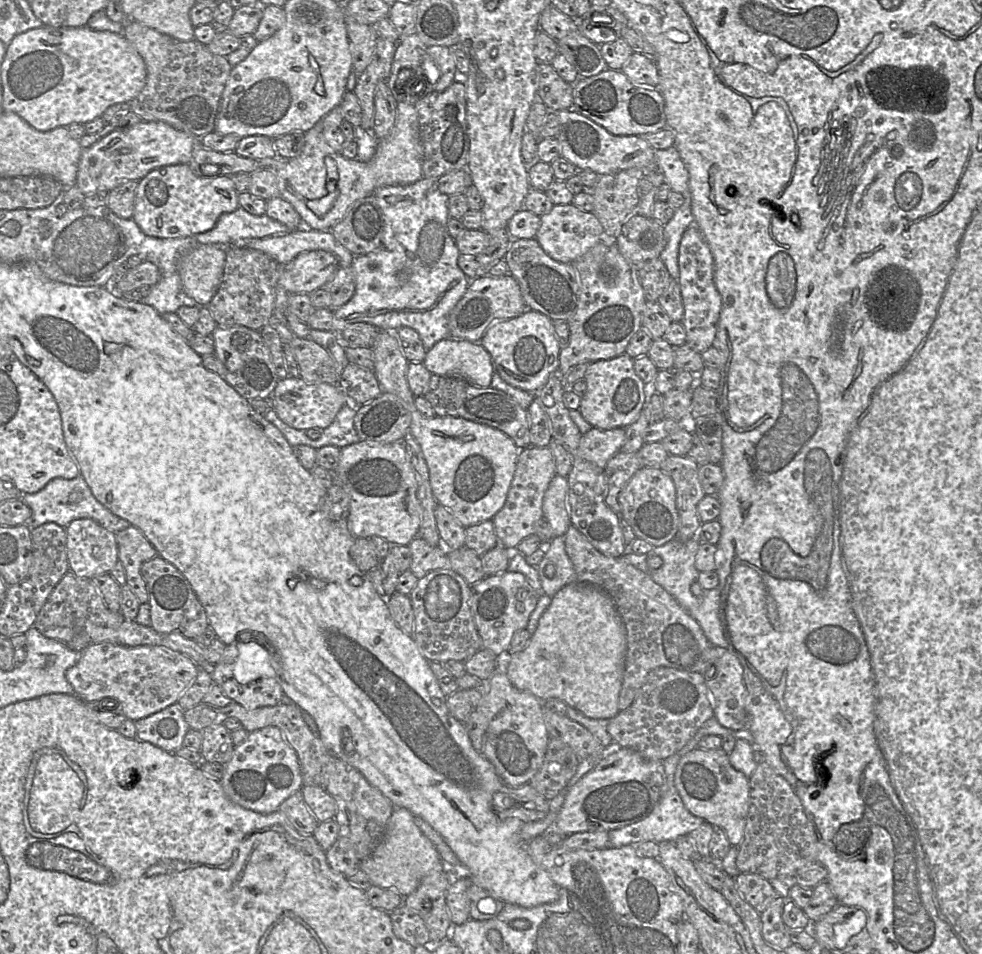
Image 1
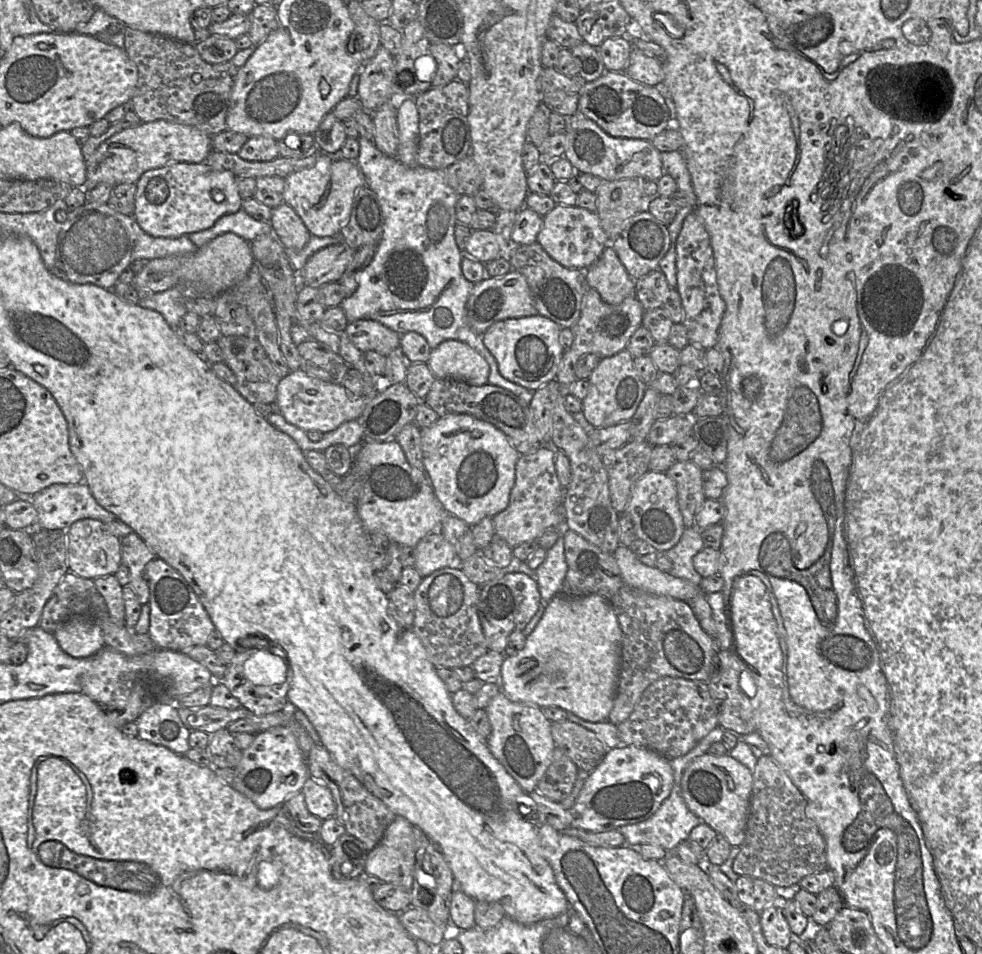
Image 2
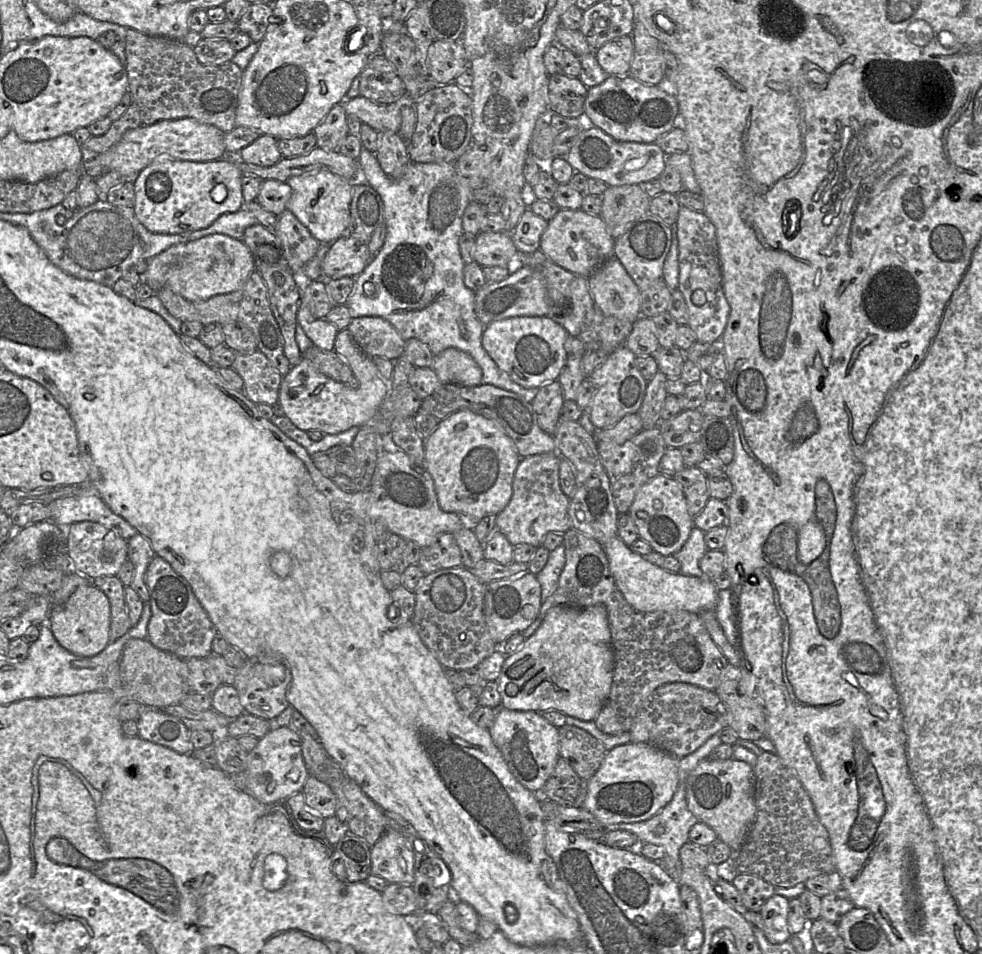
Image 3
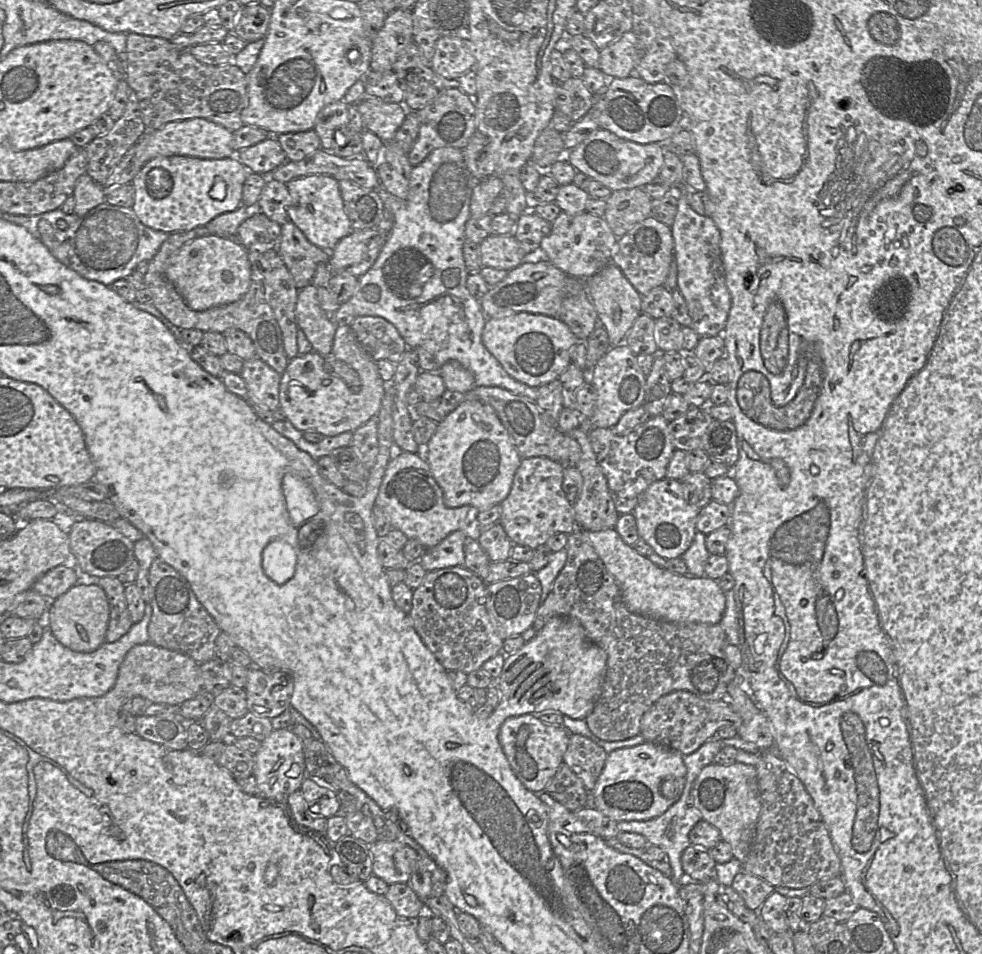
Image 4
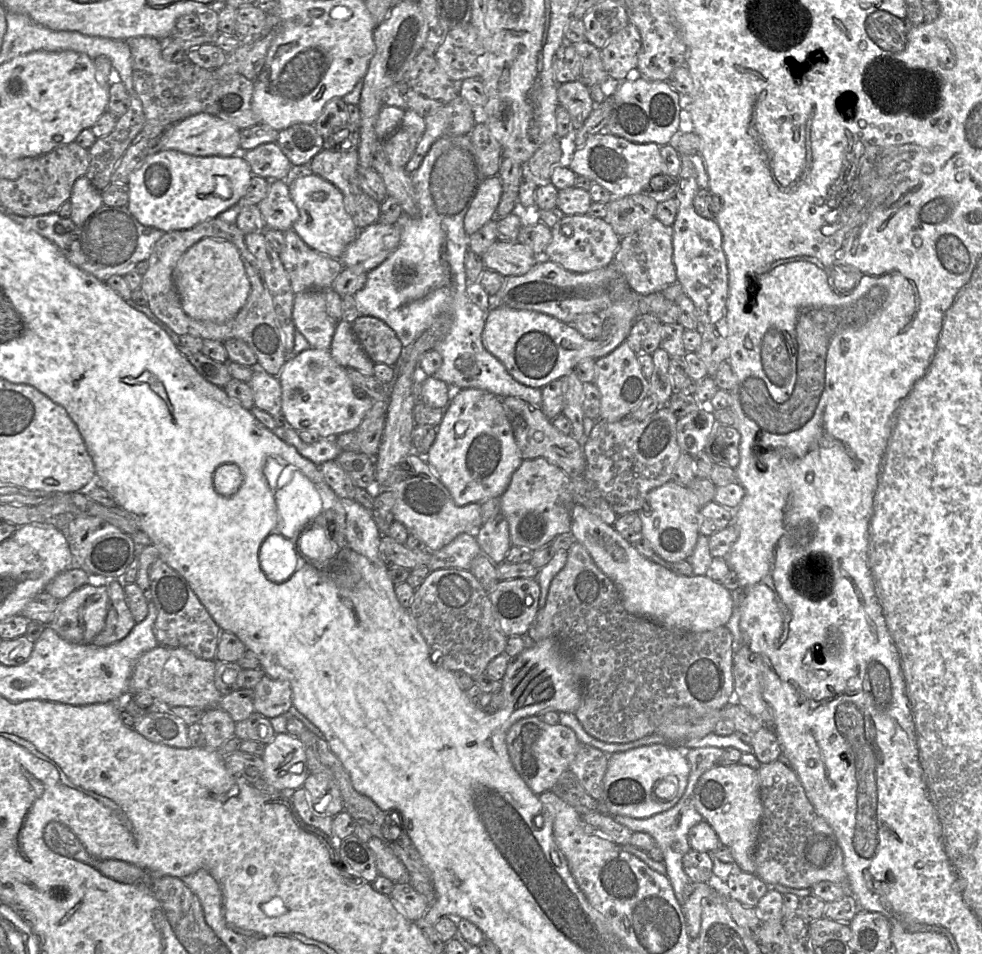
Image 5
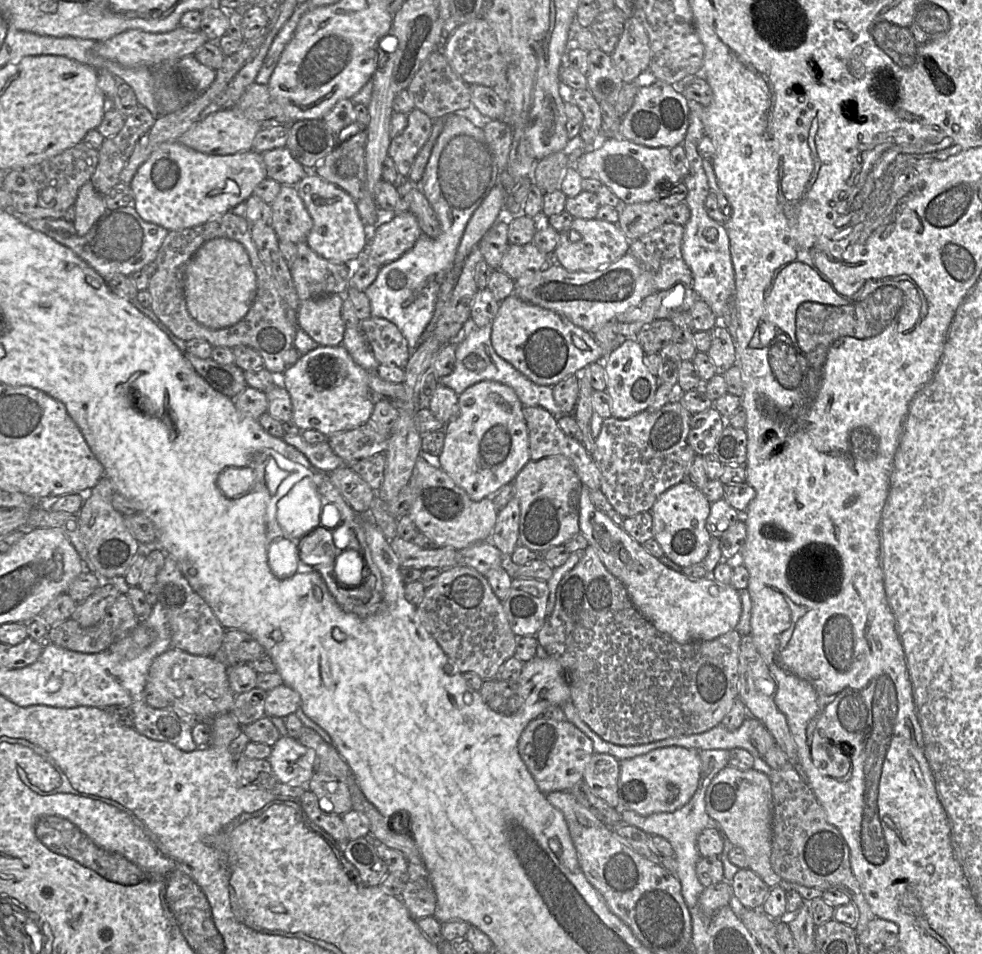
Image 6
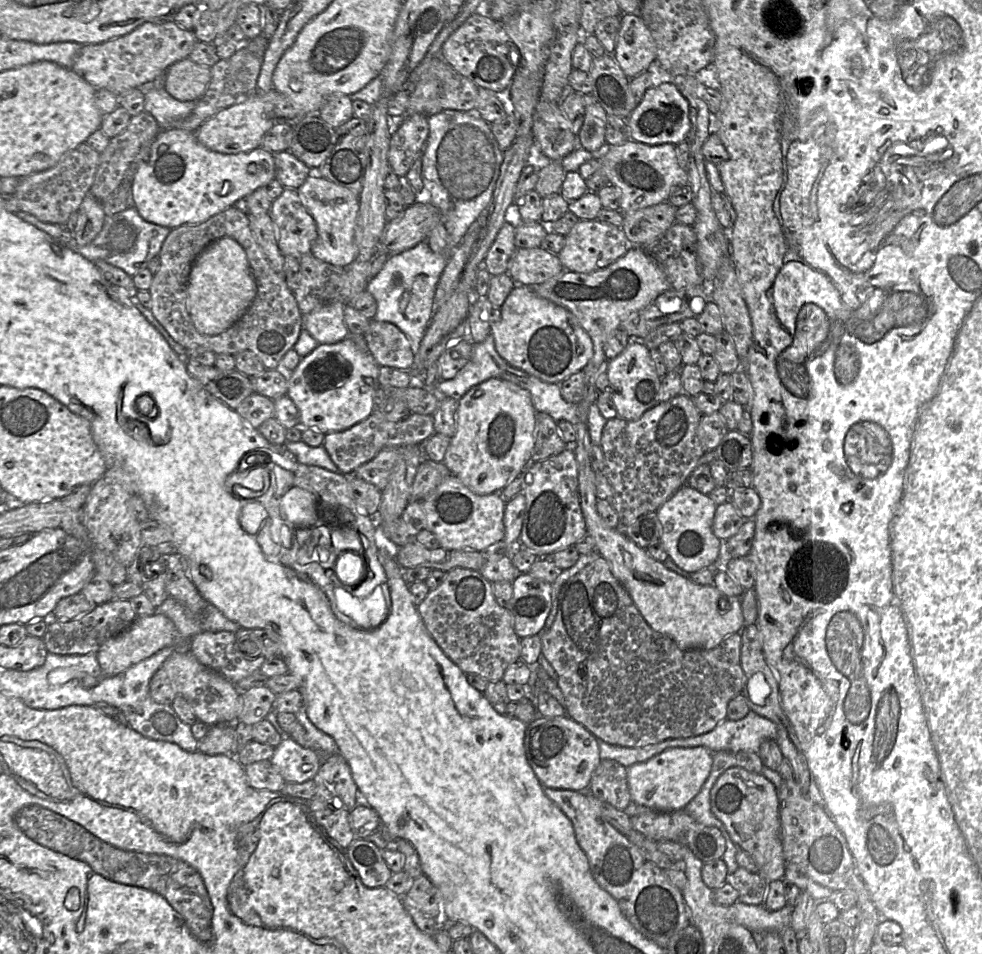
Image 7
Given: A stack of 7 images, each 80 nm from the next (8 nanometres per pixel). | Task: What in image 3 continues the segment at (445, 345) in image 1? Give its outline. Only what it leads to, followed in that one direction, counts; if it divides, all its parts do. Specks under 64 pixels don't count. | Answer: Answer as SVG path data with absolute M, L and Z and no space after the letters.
M449 347L434 355L431 367L442 383L462 386L482 384L482 370L477 362L466 352Z

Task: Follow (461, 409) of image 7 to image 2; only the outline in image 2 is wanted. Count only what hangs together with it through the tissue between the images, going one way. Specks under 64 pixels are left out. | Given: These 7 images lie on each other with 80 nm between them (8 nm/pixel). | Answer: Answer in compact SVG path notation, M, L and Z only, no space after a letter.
M449 414L425 428L420 428L424 469L434 493L444 510L470 526L485 517L494 517L509 504L515 483L516 463L520 453L509 438L494 425L469 414Z

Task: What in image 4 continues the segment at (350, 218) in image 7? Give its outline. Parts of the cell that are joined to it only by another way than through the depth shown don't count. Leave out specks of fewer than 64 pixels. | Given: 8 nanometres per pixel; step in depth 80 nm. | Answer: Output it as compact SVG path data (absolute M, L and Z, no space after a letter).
M315 174L293 179L287 184L292 197L288 217L315 246L332 251L337 243L352 232L344 209L339 181L329 175Z

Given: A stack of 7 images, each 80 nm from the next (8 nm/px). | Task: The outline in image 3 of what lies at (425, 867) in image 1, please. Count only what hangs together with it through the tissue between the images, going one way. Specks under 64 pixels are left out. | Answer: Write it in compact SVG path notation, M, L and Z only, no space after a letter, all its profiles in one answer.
M389 826L380 839L371 846L371 874L384 878L388 883L410 884L414 880L415 854L407 833L398 826Z

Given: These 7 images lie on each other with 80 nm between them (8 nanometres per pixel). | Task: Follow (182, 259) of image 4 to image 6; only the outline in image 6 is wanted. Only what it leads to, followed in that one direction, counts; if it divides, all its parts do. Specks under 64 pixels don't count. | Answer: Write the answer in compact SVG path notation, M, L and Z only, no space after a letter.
M229 238L205 242L189 260L184 273L184 297L190 316L211 329L238 323L249 311L257 294L257 279L243 246Z

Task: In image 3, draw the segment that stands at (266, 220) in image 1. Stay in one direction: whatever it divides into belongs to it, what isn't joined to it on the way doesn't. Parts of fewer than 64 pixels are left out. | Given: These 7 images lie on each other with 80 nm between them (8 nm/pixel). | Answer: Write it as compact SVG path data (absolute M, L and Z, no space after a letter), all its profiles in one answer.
M243 207L237 212L222 214L207 228L180 234L188 234L189 241L197 240L211 234L225 234L243 241L245 229L257 223L259 223L258 219Z

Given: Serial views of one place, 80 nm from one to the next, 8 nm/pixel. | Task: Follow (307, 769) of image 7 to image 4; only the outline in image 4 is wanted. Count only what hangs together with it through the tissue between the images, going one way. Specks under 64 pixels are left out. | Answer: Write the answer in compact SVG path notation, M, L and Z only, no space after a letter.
M291 728L274 729L262 742L255 754L254 777L261 797L286 799L301 788L307 778L303 744Z

